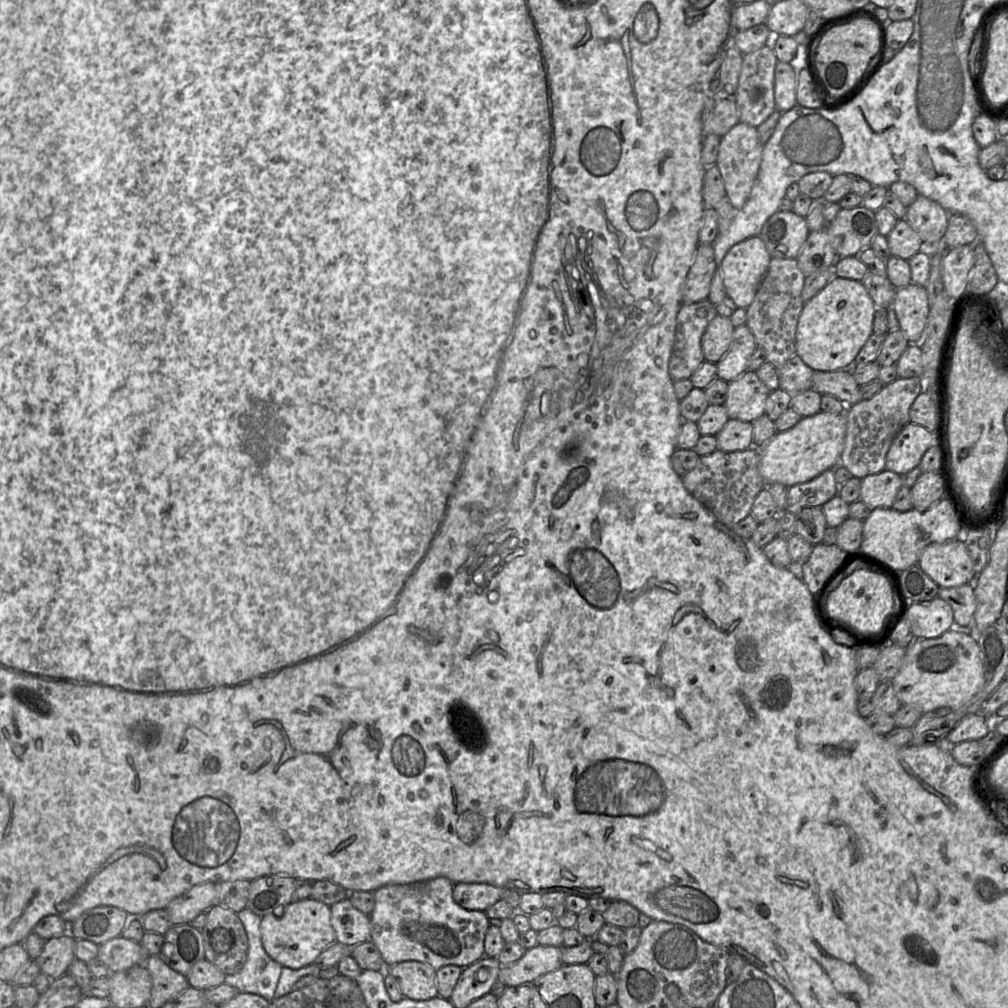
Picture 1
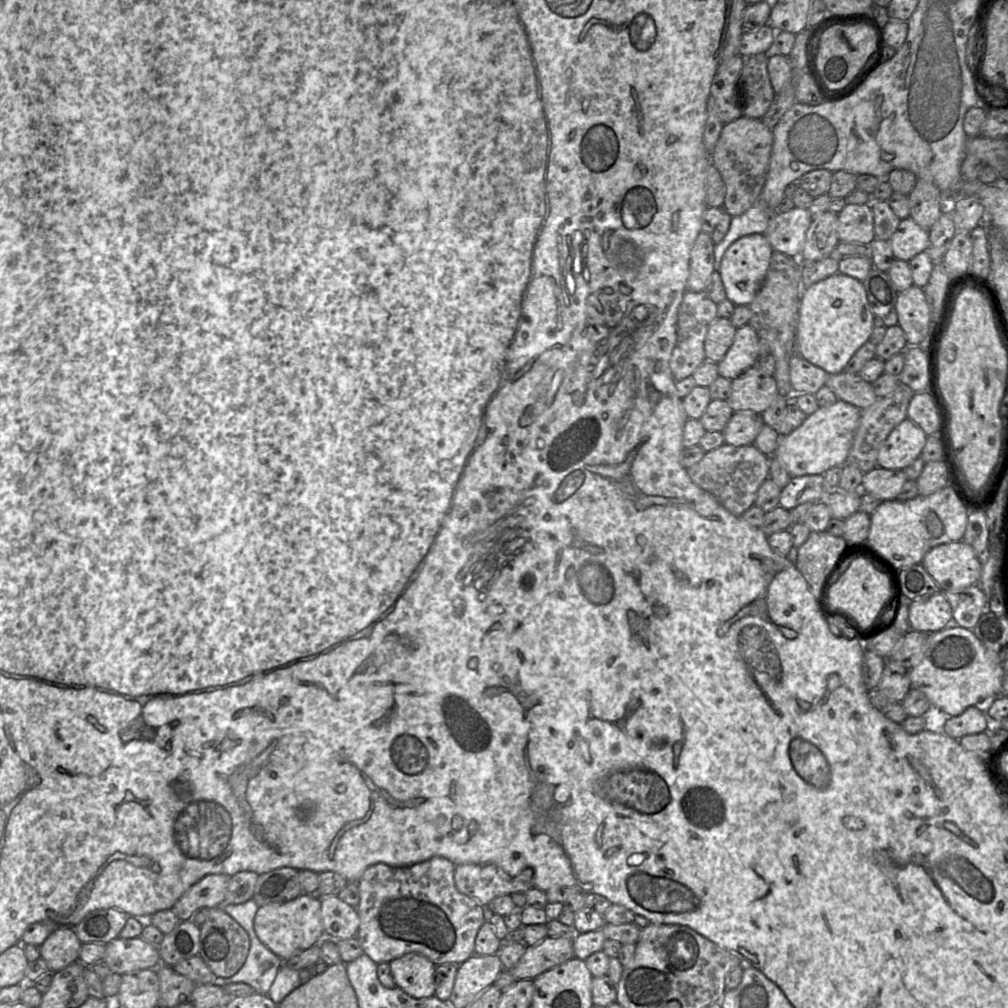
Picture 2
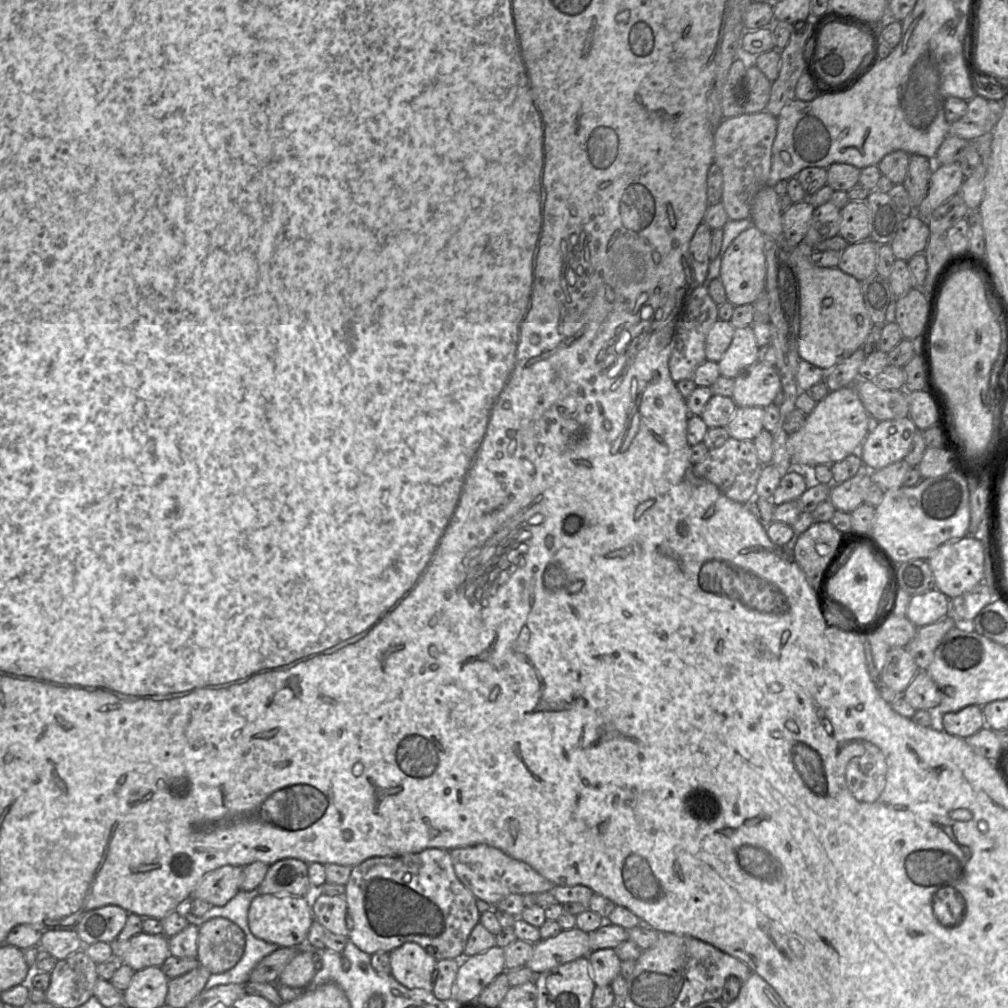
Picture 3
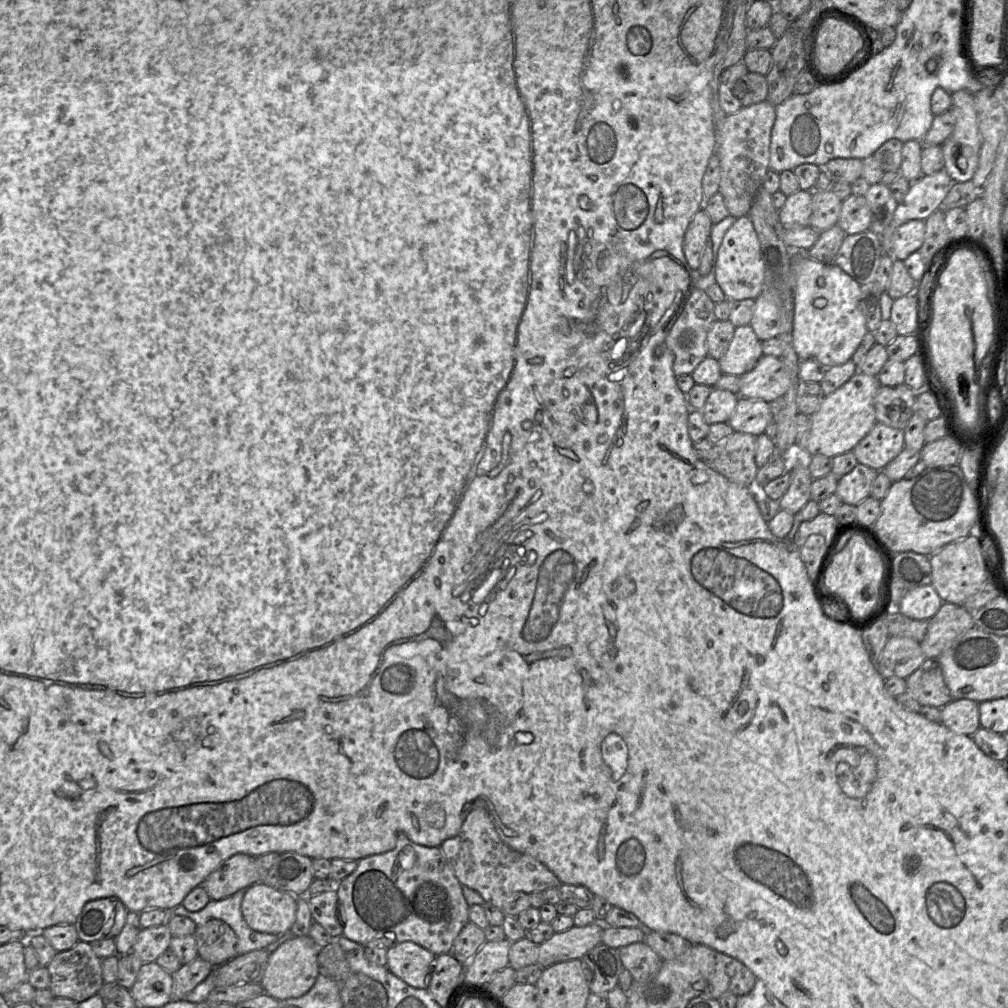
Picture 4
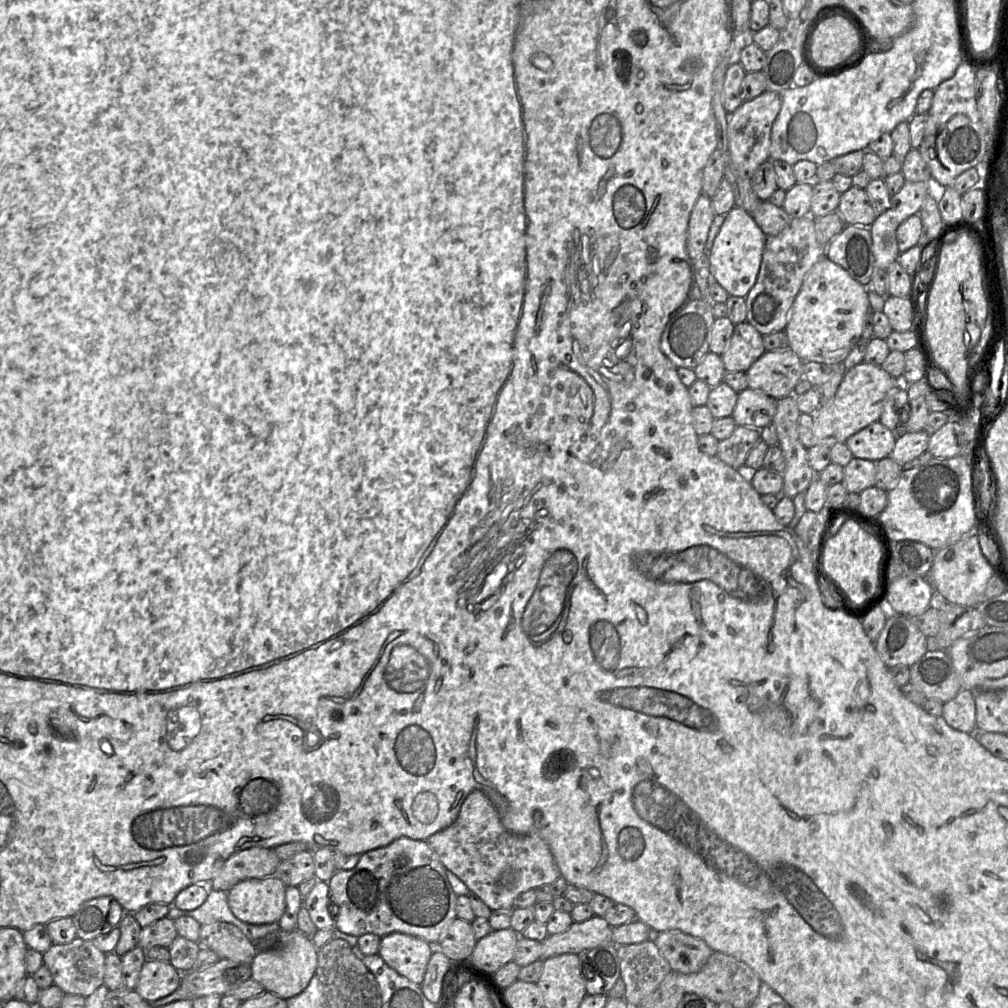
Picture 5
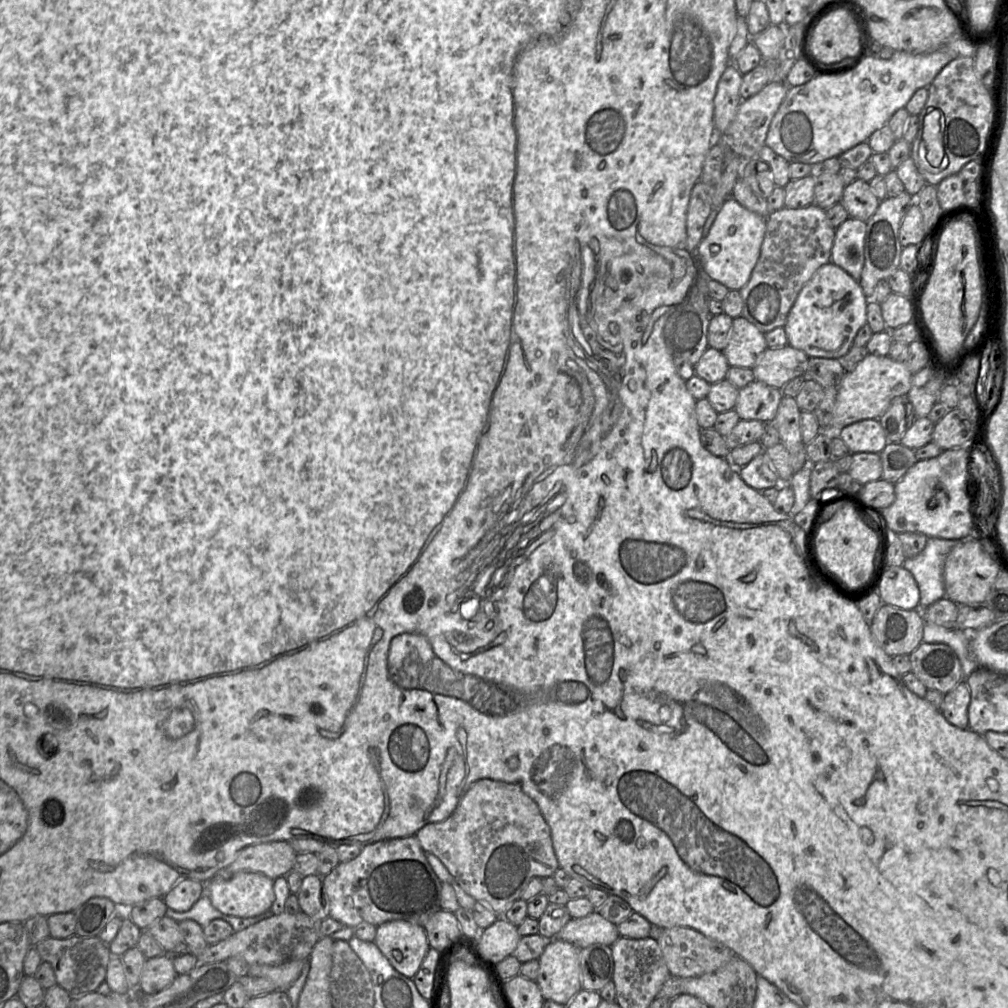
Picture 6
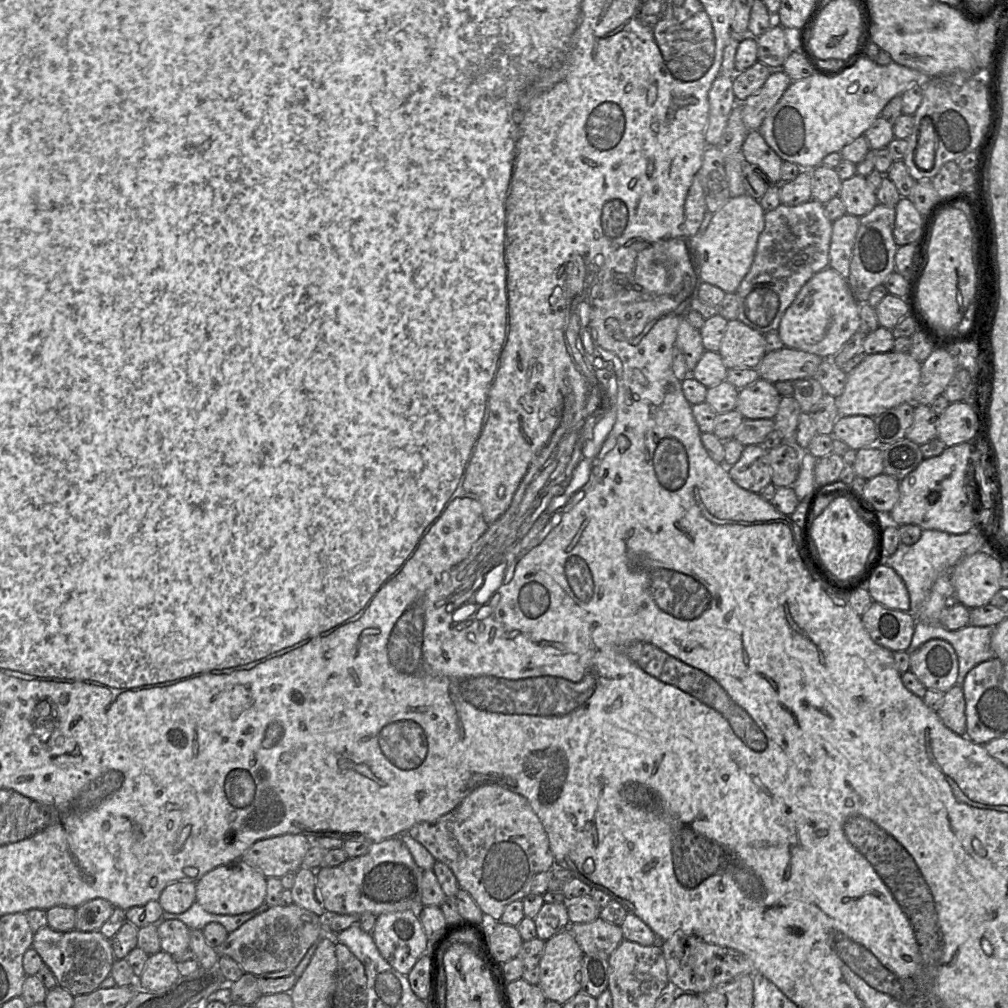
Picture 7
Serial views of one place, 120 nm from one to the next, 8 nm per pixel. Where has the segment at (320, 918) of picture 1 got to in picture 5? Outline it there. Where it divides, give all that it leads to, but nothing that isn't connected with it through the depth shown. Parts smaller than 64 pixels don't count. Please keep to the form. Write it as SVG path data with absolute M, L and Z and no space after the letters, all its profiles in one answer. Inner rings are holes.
M274 876L247 879L227 891L227 900L234 916L245 923L278 923L286 909L286 886Z

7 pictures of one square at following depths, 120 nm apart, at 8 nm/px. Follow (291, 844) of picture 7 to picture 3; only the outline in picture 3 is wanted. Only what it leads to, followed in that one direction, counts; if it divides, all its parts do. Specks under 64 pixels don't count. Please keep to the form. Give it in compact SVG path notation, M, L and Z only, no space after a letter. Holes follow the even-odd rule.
M226 865L206 874L193 891L191 898L199 898L211 906L226 905L239 891L243 867Z

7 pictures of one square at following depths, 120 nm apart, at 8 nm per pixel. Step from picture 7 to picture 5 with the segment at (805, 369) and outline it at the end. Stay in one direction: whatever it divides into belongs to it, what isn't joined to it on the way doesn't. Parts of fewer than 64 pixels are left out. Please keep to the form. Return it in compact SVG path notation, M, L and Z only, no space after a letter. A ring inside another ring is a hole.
M789 348L766 350L750 366L747 378L750 388L760 390L775 399L791 396L796 384L803 378L803 360Z

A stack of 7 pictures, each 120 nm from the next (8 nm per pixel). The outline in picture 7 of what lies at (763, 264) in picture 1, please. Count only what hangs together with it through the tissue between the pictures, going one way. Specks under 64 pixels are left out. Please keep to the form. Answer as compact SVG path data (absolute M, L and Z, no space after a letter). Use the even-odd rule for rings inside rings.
M750 195L731 197L713 214L706 231L694 236L694 246L699 256L701 282L715 285L726 293L736 292L741 281L749 272L756 253L758 238L765 226L765 211L760 202Z

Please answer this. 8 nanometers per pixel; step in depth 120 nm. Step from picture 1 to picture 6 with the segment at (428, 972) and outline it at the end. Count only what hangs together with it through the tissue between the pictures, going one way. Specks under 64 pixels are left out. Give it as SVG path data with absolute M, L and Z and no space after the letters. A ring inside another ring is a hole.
M392 920L377 926L375 944L391 965L413 979L430 945L425 928L405 920Z

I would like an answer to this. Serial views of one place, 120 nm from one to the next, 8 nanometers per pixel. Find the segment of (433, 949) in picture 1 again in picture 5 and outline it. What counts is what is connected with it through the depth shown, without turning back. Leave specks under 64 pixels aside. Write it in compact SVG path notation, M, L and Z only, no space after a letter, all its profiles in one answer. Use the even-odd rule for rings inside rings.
M399 837L386 846L369 850L361 854L359 862L353 869L336 871L328 881L328 886L330 888L330 907L333 912L333 917L335 917L335 929L357 937L367 933L373 933L383 937L390 933L399 932L421 938L429 942L435 948L438 948L439 938L442 932L449 927L455 918L457 918L456 904L458 896L453 891L449 883L446 875L446 867L440 861L438 855L426 840L415 840L409 837Z

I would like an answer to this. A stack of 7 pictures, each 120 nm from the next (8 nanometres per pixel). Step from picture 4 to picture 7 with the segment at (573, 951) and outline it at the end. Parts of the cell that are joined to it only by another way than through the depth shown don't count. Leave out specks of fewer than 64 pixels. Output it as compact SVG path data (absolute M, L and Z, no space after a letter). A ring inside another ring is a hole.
M600 917L590 923L570 924L569 930L584 954L610 955L624 940L621 926Z

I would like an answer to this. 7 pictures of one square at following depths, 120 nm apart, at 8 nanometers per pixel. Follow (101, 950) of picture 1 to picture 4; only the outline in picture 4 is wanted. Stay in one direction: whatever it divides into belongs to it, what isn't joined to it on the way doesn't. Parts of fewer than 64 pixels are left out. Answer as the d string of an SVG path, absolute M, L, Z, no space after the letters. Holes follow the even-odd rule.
M167 924L141 929L132 947L132 953L143 963L155 962L169 949L173 935Z

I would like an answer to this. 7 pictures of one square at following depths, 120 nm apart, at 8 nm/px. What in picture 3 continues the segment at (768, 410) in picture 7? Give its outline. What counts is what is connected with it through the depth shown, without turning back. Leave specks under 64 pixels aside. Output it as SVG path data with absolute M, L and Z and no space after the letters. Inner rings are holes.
M737 407L736 412L726 426L729 436L739 440L754 440L764 429L764 408Z

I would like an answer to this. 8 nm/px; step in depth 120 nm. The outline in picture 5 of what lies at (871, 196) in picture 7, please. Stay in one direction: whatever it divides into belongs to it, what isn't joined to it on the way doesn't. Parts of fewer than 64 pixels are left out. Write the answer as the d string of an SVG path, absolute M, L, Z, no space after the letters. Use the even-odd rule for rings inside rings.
M855 186L841 194L837 212L846 225L870 227L876 219L872 200L866 190Z

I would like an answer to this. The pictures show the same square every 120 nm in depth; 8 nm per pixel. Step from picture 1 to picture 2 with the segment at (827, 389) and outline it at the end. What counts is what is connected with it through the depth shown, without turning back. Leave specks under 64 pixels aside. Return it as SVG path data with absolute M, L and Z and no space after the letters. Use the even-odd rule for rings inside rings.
M840 372L828 375L825 384L839 400L850 403L860 410L870 407L878 399L872 383L862 379L859 374Z

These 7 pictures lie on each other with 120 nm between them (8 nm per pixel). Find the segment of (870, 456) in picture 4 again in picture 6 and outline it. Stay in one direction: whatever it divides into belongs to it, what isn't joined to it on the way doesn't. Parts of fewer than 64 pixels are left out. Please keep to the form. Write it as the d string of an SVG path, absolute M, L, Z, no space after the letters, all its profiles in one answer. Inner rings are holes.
M879 419L861 420L831 434L839 435L849 447L851 453L881 453L888 444Z

